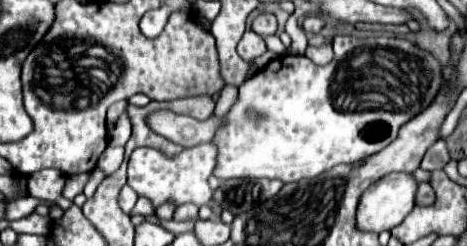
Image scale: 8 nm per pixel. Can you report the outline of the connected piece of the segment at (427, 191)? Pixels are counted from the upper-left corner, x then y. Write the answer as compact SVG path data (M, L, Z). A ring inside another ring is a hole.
M418 183L418 189L416 189L416 205L430 205L434 203L434 191L428 183Z

